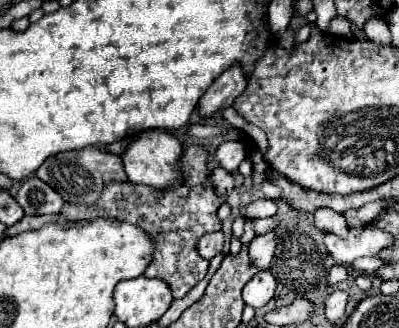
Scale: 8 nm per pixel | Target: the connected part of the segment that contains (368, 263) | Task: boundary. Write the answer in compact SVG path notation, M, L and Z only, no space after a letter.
M373 256L373 258L357 258L355 262L351 262L351 268L357 270L357 272L367 272L367 274L373 274L377 268L381 268L383 262Z

